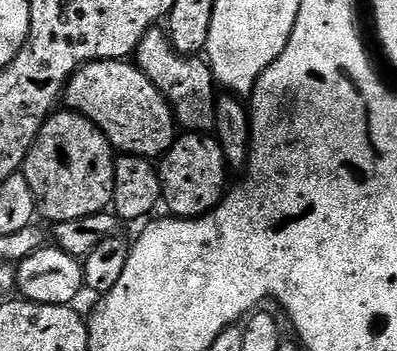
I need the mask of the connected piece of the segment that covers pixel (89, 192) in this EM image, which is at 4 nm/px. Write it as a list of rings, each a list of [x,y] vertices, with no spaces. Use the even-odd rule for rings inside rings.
[[[71,112],[60,113],[53,113],[41,126],[22,167],[22,173],[30,184],[30,192],[34,192],[39,217],[49,218],[49,223],[52,224],[105,213],[112,205],[114,168],[117,160],[106,135],[89,118]]]

